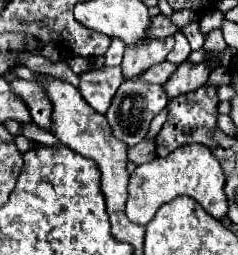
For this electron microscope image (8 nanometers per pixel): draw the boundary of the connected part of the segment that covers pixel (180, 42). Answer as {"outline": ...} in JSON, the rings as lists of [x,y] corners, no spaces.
{"outline":[[[175,32],[175,46],[173,46],[173,50],[169,52],[167,60],[173,62],[173,64],[183,64],[189,54],[191,54],[191,48],[189,48],[187,38],[185,38],[181,32]]]}

